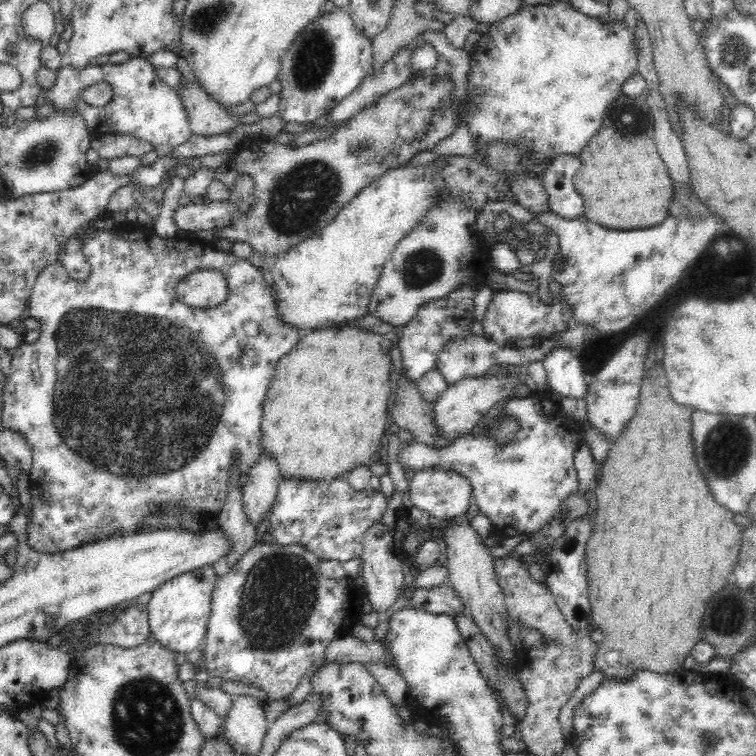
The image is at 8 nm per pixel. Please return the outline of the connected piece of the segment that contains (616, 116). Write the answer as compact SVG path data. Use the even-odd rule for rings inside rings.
M621 94L612 104L609 105L606 112L604 112L603 117L604 120L596 134L588 141L588 144L581 150L580 154L577 155L580 159L581 165L578 172L575 174L575 187L576 191L578 191L578 193L583 197L583 215L593 223L600 224L600 226L610 230L624 231L626 229L647 229L648 227L660 224L667 217L669 205L671 204L673 197L673 186L672 179L670 179L670 175L668 175L666 164L664 164L662 157L660 157L655 138L653 137L653 116L651 115L649 104L645 101L643 96L630 97Z

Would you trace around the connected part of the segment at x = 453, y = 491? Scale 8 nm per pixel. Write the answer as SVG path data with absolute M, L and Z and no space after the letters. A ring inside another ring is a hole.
M430 468L416 471L409 480L411 503L429 515L451 519L464 515L473 500L472 485L455 471Z

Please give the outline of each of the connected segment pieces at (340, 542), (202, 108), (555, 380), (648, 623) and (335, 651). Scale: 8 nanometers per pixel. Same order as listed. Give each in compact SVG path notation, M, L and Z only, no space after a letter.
M283 478L278 485L278 490L276 493L276 498L274 504L272 505L270 514L270 530L272 531L269 535L269 541L278 545L300 545L304 549L313 552L321 561L340 561L341 563L348 562L352 558L361 556L364 547L364 534L367 530L374 524L380 522L383 517L384 511L387 508L388 497L384 495L380 490L374 490L371 487L367 489L357 491L354 490L350 485L348 485L347 480L341 480L341 478L336 478L336 480L293 480L293 478Z
M187 81L178 88L190 128L196 136L216 136L228 130L237 130L238 119L229 115L222 105L218 105L204 89Z
M554 348L542 361L552 392L557 392L562 398L585 398L589 383L582 362L574 351Z
M662 363L656 364L650 372L646 370L640 388L640 399L637 406L636 415L627 424L624 433L612 444L603 464L602 477L596 482L595 494L596 504L595 519L593 520L592 536L588 540L585 548L587 556L587 587L588 600L590 601L590 618L584 635L590 637L594 630L600 630L602 641L596 643L596 652L592 656L593 670L603 673L606 680L630 680L636 671L648 669L652 672L676 672L684 670L683 662L686 656L690 655L692 647L702 641L700 636L700 626L702 626L703 612L705 604L720 592L726 583L732 579L732 568L741 552L742 545L742 525L736 518L736 514L720 505L714 495L710 493L707 481L702 476L700 468L696 466L696 454L694 454L694 444L692 437L691 412L688 407L676 405L672 399L667 376Z
M340 634L334 638L324 651L321 664L335 662L350 664L350 662L366 663L369 661L383 662L383 665L393 666L390 651L383 641L361 641L352 634Z

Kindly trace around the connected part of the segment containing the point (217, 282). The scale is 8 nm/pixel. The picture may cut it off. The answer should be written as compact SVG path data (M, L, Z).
M206 268L188 274L175 288L176 299L194 308L222 304L228 294L228 283L221 272Z

